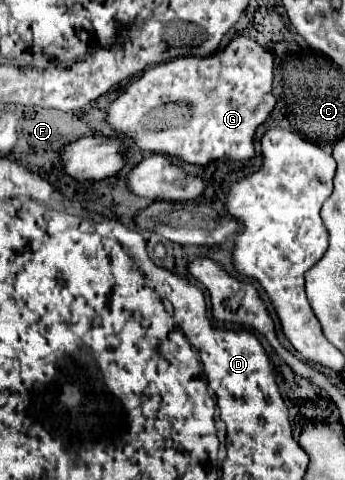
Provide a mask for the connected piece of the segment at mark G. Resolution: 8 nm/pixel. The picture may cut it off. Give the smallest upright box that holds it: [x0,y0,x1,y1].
[104,36,276,164]

